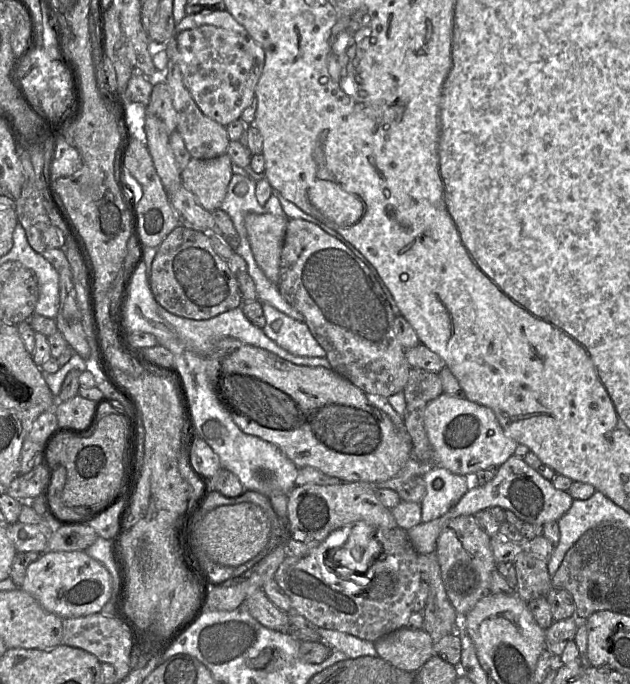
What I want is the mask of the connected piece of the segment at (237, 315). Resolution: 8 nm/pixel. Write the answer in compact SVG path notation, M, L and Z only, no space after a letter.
M158 304L157 306L159 315L167 321L177 333L179 339L185 344L187 349L197 353L201 357L206 357L212 353L215 344L222 338L235 338L247 344L255 347L260 347L275 355L292 362L296 365L302 366L322 366L325 368L330 368L330 364L326 357L306 357L306 356L296 356L288 351L281 348L274 341L269 339L262 331L262 329L254 326L244 315L241 307L234 308L223 312L213 318L207 320L194 320L189 318L184 318L177 316L168 312L165 308Z

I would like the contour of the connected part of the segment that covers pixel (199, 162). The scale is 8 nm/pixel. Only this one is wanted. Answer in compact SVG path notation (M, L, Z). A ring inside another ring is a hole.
M228 154L211 159L192 157L181 171L181 180L199 204L211 212L220 208L232 175L232 161Z

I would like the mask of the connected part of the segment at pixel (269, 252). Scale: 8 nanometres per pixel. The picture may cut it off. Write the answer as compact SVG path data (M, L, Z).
M248 213L244 218L247 238L256 263L265 276L278 284L281 252L288 223L286 215Z

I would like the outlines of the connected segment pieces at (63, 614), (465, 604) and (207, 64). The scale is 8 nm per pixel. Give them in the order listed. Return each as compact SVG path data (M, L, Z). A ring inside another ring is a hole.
M85 551L43 552L26 569L22 590L30 594L46 611L60 618L77 618L101 611L112 596L112 577L104 565Z
M462 515L450 520L437 539L435 555L440 565L442 581L448 599L460 618L490 593L490 577L496 569L490 538L473 515Z
M226 10L186 15L163 46L181 72L183 83L202 113L227 126L240 119L255 97L265 55L248 32Z

